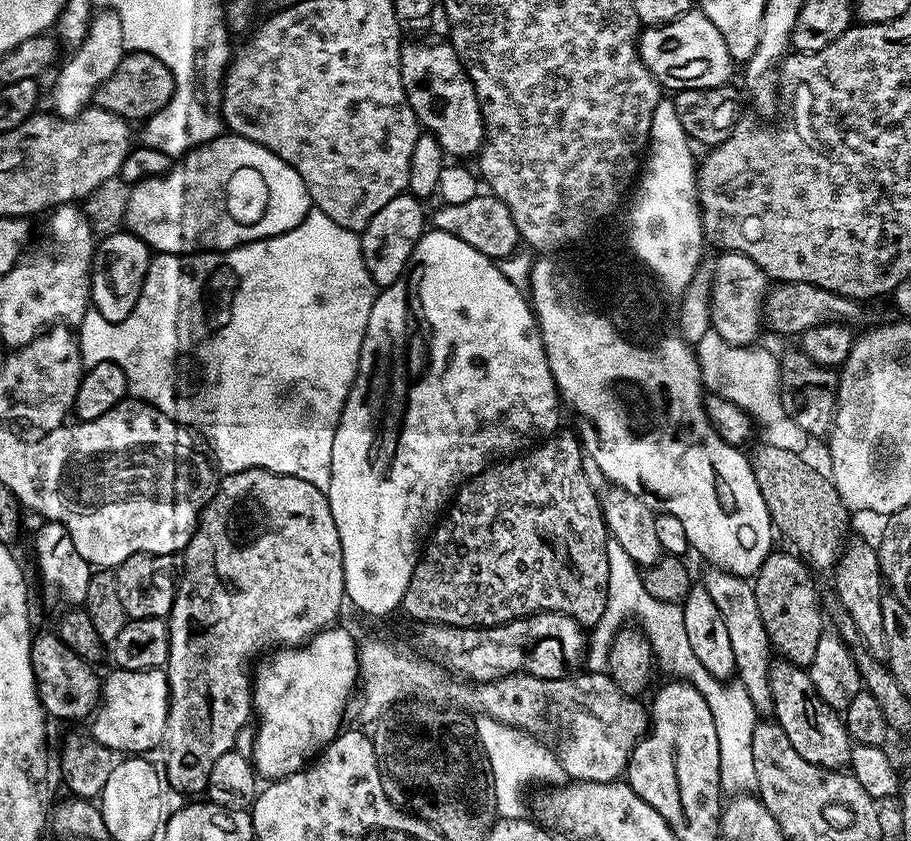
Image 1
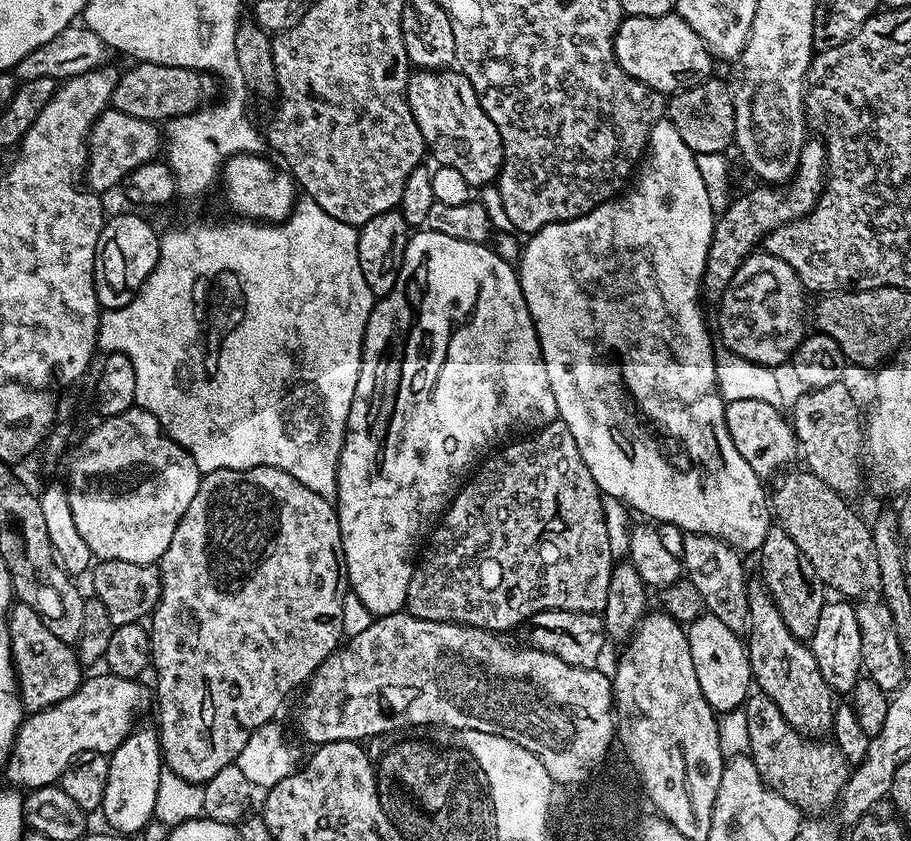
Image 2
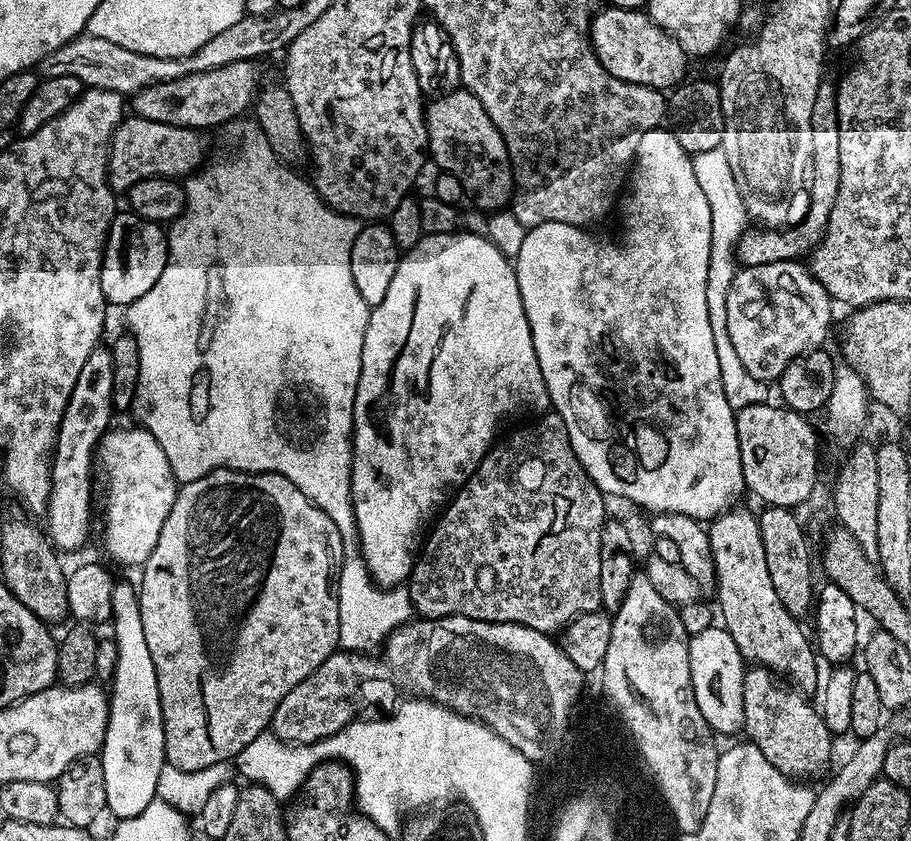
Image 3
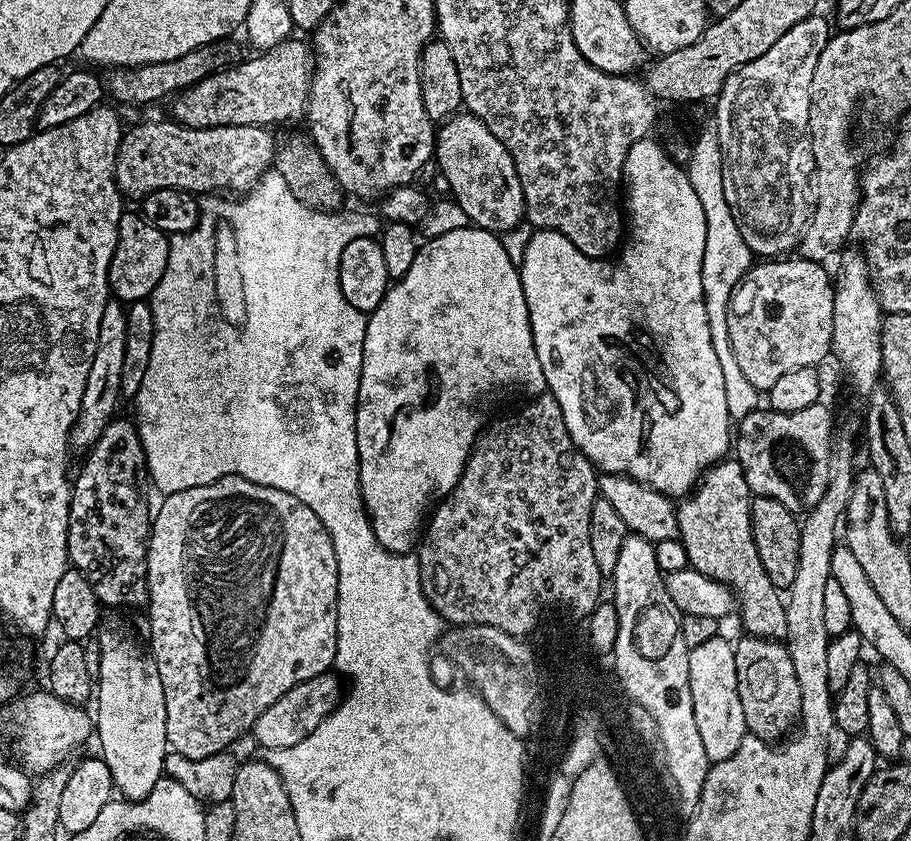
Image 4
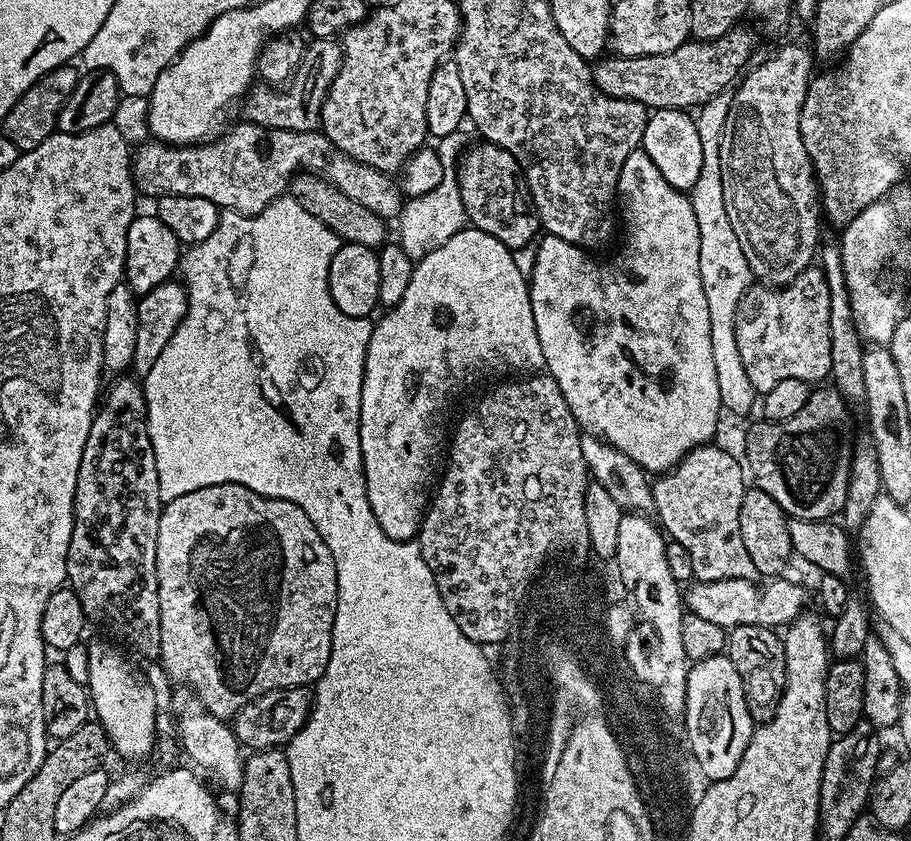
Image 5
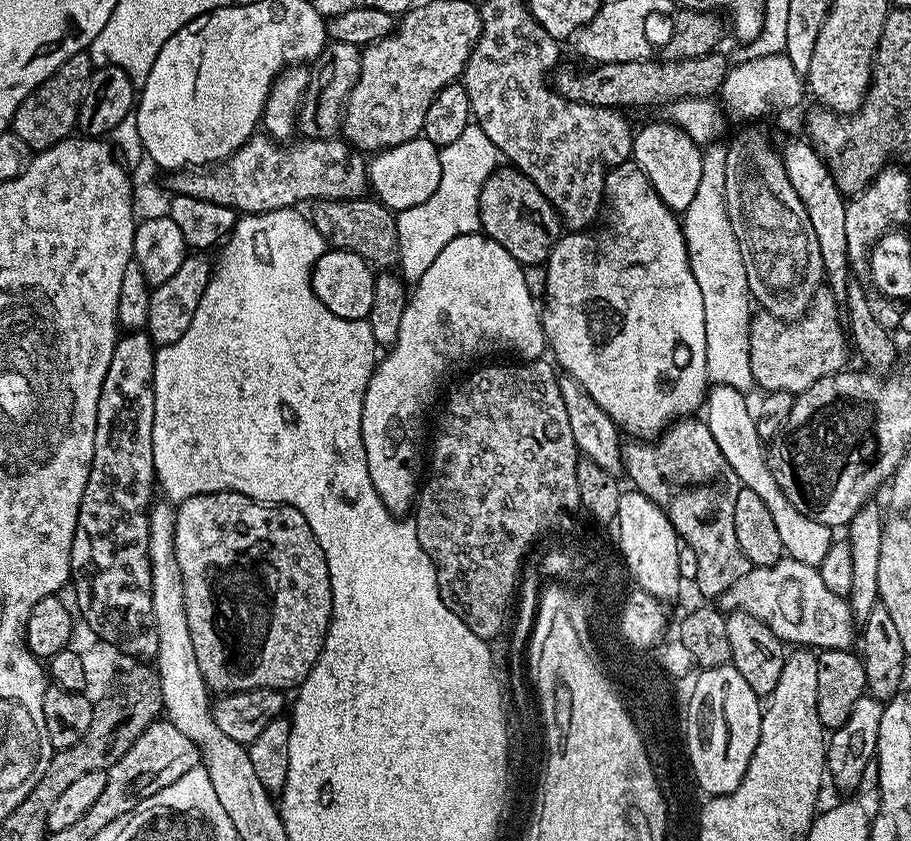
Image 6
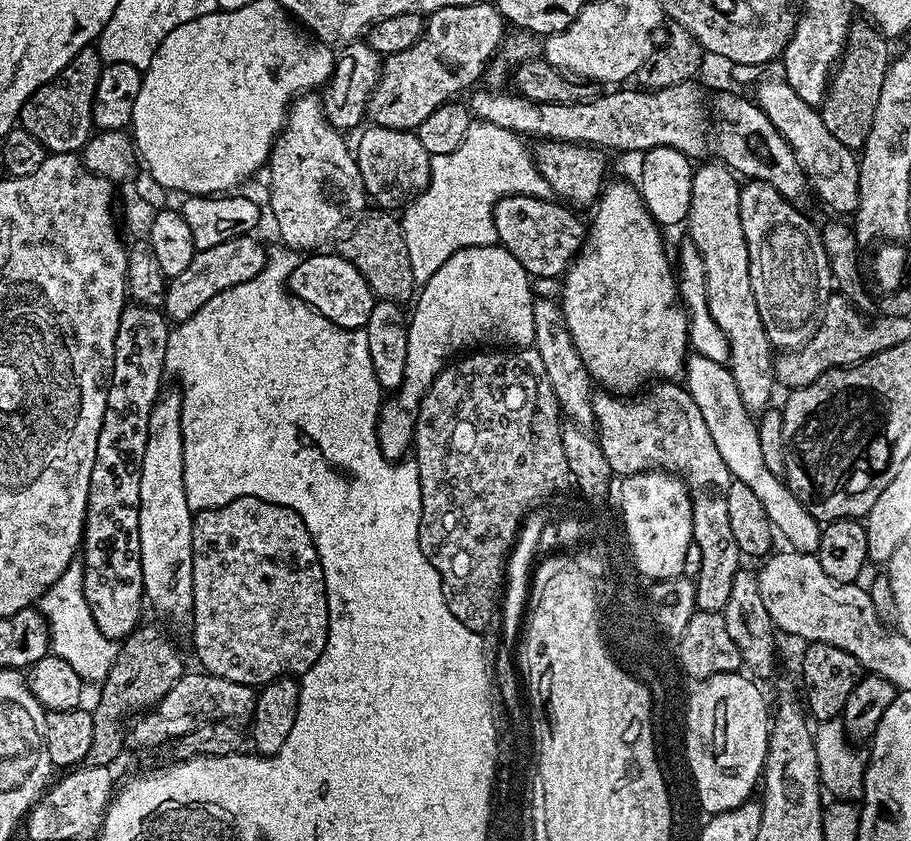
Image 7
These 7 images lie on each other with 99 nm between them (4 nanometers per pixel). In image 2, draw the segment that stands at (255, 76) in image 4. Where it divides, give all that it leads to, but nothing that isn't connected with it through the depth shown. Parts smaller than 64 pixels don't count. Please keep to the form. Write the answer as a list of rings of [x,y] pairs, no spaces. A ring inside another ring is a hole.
[[[136,62],[133,68],[121,71],[118,86],[114,86],[111,107],[133,118],[142,118],[153,122],[167,122],[175,116],[185,116],[205,107],[213,99],[212,91],[218,84],[211,75],[194,71],[193,68],[179,68],[165,64],[146,64]],[[216,83],[216,84],[215,84]],[[209,99],[209,100],[208,100]]]

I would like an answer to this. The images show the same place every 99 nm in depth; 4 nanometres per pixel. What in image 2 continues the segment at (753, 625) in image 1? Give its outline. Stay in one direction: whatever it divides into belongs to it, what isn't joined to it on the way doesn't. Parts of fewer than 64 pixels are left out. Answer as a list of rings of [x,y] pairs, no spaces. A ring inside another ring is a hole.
[[[693,532],[685,535],[682,568],[686,578],[694,582],[707,615],[719,618],[734,634],[740,634],[748,627],[748,605],[746,593],[750,584],[744,581],[744,568],[740,565],[741,553],[716,536]]]

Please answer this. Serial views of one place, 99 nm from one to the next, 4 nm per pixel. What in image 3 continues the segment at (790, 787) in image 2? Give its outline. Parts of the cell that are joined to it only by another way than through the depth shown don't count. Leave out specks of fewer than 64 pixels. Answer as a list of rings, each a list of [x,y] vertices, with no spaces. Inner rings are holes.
[[[752,666],[745,671],[742,686],[743,735],[748,735],[745,737],[762,750],[770,766],[793,778],[818,775],[832,756],[833,733],[829,732],[817,705],[808,704],[808,700],[805,693],[785,683],[773,669]]]

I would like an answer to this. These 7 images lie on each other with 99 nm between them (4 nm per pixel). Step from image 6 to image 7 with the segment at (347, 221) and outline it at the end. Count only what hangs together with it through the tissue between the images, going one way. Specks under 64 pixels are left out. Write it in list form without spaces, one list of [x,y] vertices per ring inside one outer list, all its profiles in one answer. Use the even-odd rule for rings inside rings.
[[[369,211],[355,221],[356,229],[341,242],[338,252],[351,264],[358,266],[362,278],[366,278],[372,295],[377,300],[392,300],[395,304],[403,305],[404,300],[413,299],[418,288],[414,270],[410,270],[410,254],[406,254],[404,226],[397,217],[396,220],[392,217],[395,215],[391,211],[375,211]]]

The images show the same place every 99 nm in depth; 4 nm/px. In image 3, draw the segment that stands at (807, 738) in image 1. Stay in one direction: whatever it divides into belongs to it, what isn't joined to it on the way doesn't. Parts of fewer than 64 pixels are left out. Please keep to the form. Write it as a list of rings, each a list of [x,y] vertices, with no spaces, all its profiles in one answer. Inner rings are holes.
[[[733,506],[720,513],[708,528],[708,544],[712,547],[712,557],[716,563],[714,593],[720,598],[718,616],[719,619],[720,616],[724,619],[721,620],[722,627],[734,638],[745,661],[783,674],[805,694],[812,694],[812,691],[815,693],[821,679],[820,672],[816,669],[817,649],[809,633],[808,636],[804,633],[804,628],[800,625],[803,623],[790,610],[786,610],[786,606],[782,606],[774,591],[774,582],[770,582],[770,570],[766,567],[766,550],[762,550],[757,513],[740,507]]]

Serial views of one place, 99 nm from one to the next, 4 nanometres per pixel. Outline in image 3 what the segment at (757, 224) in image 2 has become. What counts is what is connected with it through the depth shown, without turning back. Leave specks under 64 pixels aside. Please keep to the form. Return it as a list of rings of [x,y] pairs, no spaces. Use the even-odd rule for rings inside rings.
[[[828,82],[821,83],[814,114],[810,122],[810,146],[812,159],[810,161],[810,195],[808,198],[808,213],[802,222],[783,230],[746,230],[736,244],[736,258],[743,267],[762,266],[766,262],[782,262],[783,260],[799,261],[807,257],[812,249],[819,244],[828,229],[830,210],[834,210],[834,198],[838,198],[838,182],[840,181],[840,159],[838,158],[838,142],[840,128],[836,124],[836,89]]]

